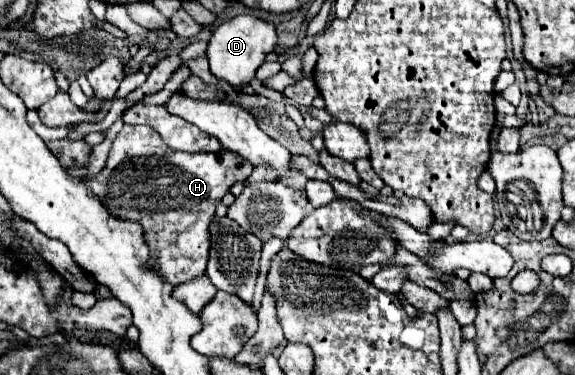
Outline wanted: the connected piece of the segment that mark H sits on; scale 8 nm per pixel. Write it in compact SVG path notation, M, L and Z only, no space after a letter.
M128 126L120 130L118 138L112 144L108 162L100 174L96 174L88 190L100 198L102 204L114 214L124 220L136 220L144 224L146 240L152 250L152 262L158 264L158 274L168 280L170 284L174 282L184 284L190 282L206 272L206 260L208 260L208 250L210 250L210 222L214 218L214 210L218 202L224 198L224 194L236 184L236 182L246 182L246 178L252 174L254 166L248 160L242 160L236 152L222 150L222 152L180 152L170 146L160 138L158 132L154 132L150 126Z

